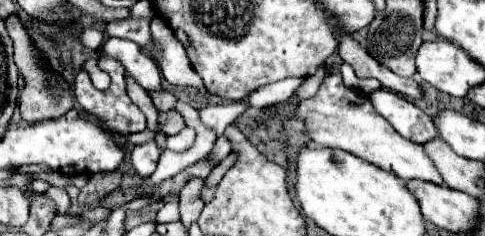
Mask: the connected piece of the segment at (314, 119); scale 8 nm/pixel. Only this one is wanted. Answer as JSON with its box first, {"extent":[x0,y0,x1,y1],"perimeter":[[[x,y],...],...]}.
{"extent":[284,73,442,183],"perimeter":[[[328,73],[318,89],[318,93],[310,99],[302,99],[294,111],[286,113],[284,115],[286,123],[292,125],[292,123],[302,123],[304,125],[304,133],[308,135],[308,139],[316,145],[316,147],[338,147],[338,149],[344,149],[376,167],[382,167],[386,171],[392,171],[394,175],[398,175],[400,179],[424,179],[424,181],[432,181],[432,183],[442,183],[442,177],[440,173],[436,171],[434,163],[428,159],[428,155],[424,153],[422,145],[418,143],[412,143],[408,139],[404,139],[380,113],[374,111],[370,99],[366,95],[360,95],[352,89],[348,89],[342,81],[342,75],[340,73]]]}

